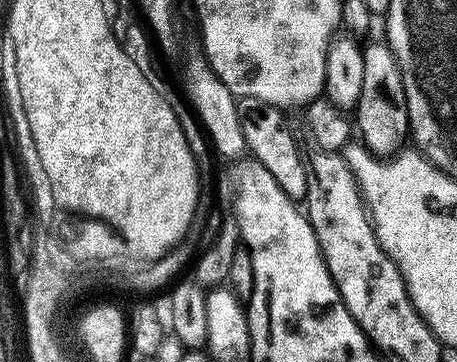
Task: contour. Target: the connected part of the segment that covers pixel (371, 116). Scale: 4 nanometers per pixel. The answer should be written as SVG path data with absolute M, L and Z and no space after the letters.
M373 21L368 26L367 38L369 43L363 44L366 73L362 76L362 97L354 108L354 127L357 132L360 130L359 138L373 155L391 157L405 146L410 135L402 73L390 45L386 42L385 24Z

